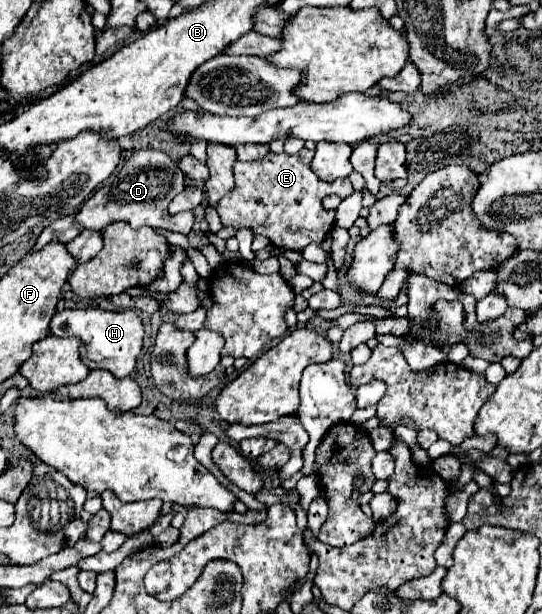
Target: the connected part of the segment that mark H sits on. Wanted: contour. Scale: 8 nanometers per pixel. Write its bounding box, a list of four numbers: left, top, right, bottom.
[50,309,144,377]

